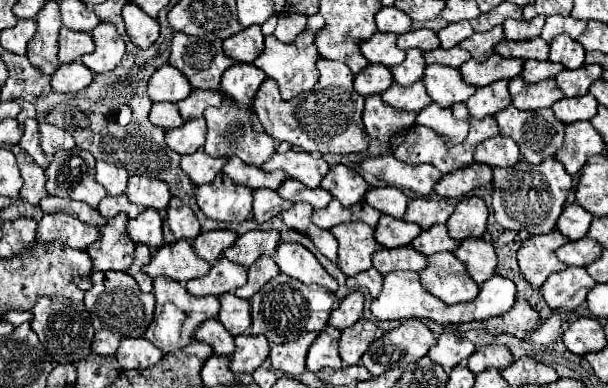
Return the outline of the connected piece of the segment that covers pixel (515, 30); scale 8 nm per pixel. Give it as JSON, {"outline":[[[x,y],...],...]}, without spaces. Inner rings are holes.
{"outline":[[[535,16],[533,20],[511,20],[511,18],[507,18],[503,22],[505,38],[509,38],[509,40],[529,40],[529,38],[535,38],[535,36],[541,34],[543,24],[545,24],[543,16]]]}

